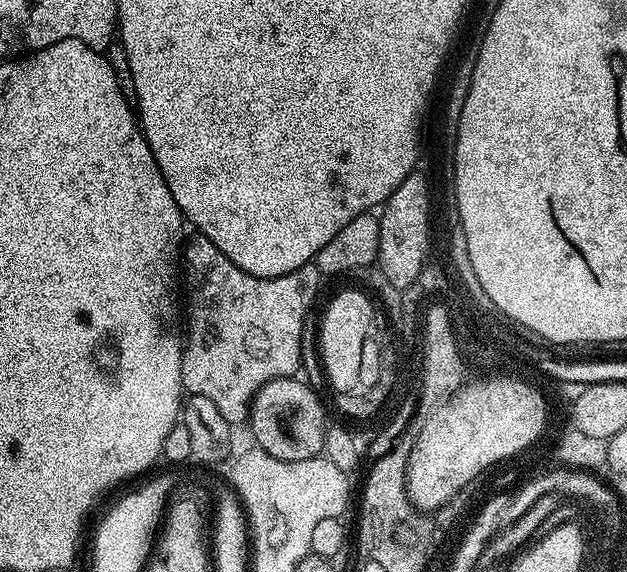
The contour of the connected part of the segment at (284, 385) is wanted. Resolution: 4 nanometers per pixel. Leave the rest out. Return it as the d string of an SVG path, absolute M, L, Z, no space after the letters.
M283 376L280 380L266 382L252 400L247 423L252 424L255 447L279 460L298 462L319 456L324 451L324 408L315 390L303 384L300 378Z

